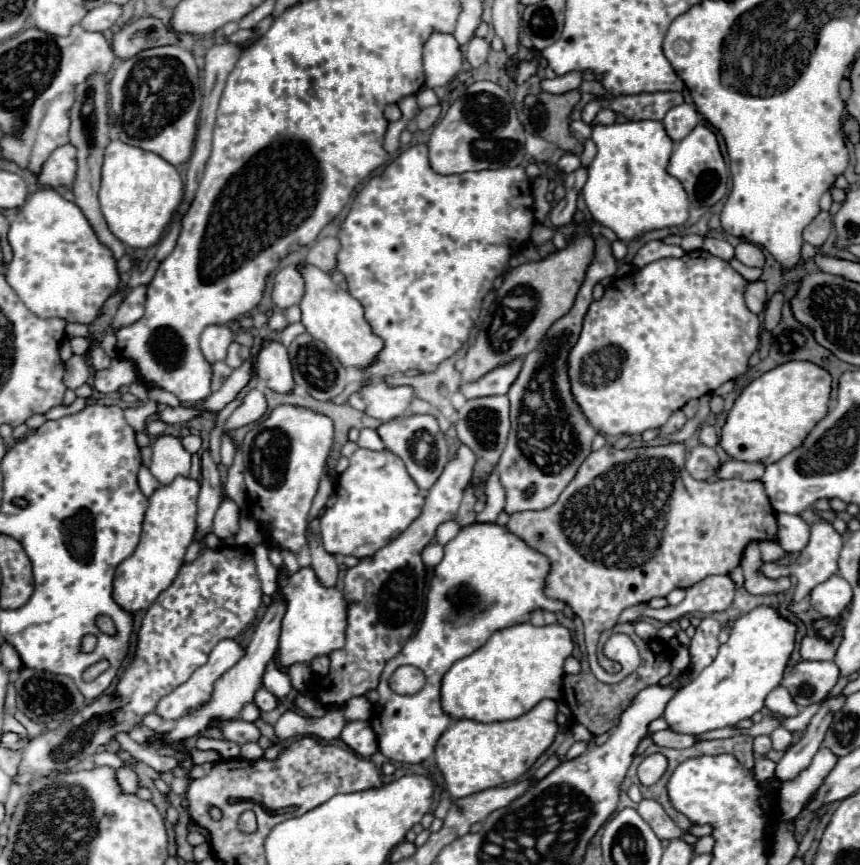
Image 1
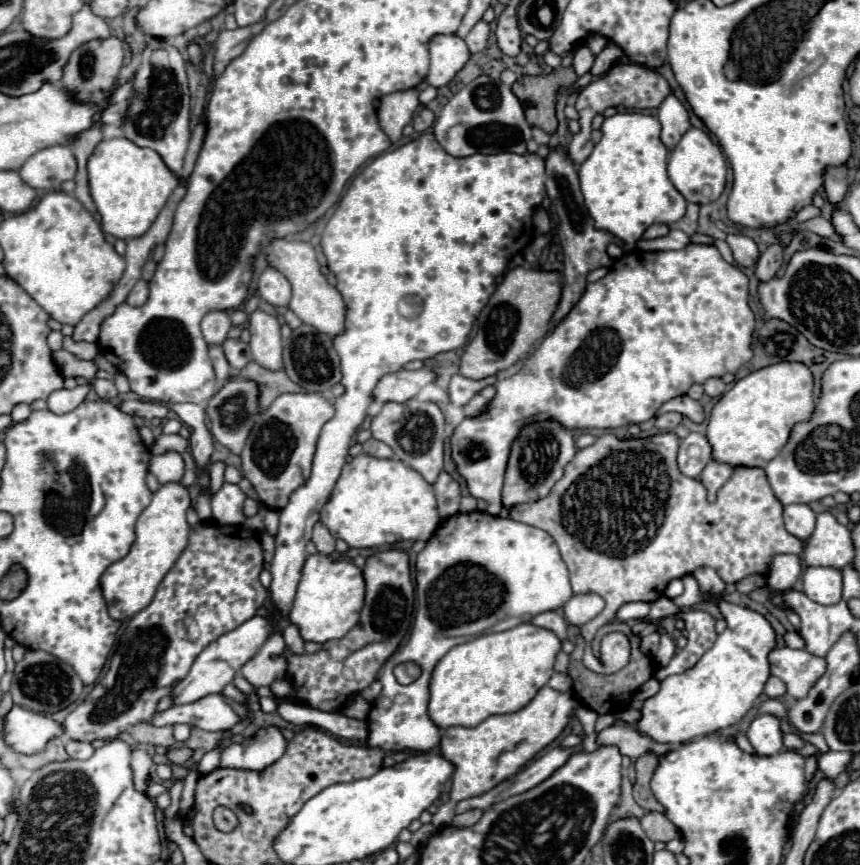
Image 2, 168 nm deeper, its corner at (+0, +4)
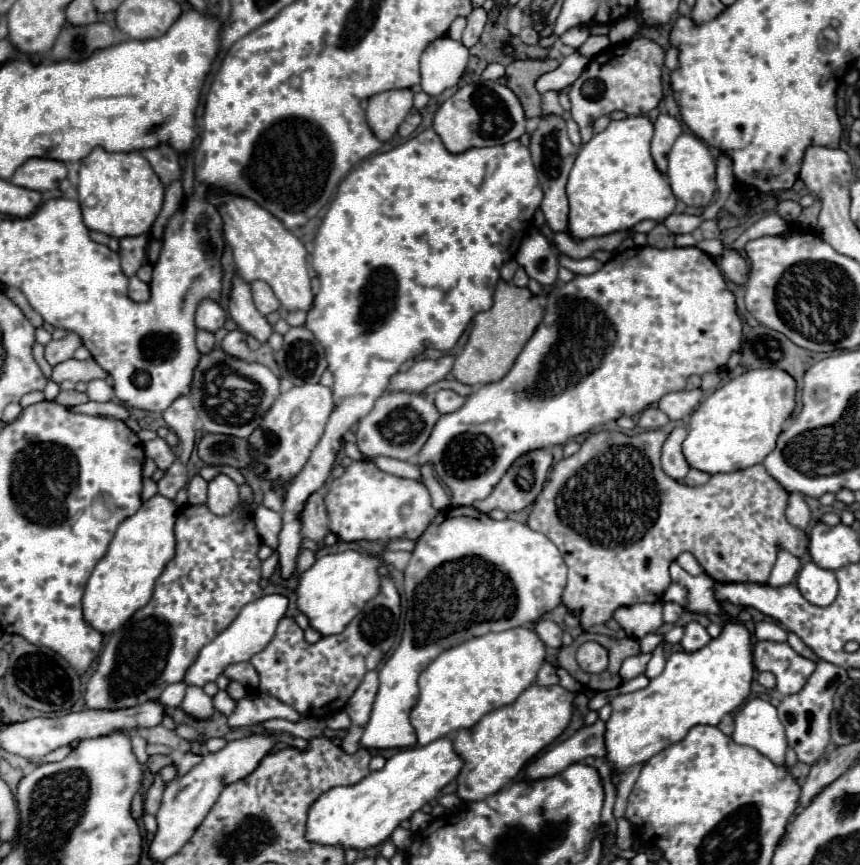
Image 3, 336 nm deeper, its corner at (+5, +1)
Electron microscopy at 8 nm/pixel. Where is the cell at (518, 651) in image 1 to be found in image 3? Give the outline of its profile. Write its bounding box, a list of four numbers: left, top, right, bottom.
[411,627,545,745]

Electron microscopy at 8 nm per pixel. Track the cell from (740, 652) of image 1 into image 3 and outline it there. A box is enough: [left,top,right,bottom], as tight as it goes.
[605,563,753,771]

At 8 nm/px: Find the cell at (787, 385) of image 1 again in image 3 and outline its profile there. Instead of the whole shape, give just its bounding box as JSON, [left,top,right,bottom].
[683,369,797,475]

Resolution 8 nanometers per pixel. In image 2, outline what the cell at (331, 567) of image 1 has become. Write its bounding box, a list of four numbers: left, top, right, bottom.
[312,522,336,554]

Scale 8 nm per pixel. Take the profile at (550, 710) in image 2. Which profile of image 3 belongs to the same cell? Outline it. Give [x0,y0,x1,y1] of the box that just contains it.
[453,685,575,803]

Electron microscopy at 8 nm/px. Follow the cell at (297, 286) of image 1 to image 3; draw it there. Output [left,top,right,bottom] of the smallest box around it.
[251,281,281,315]

